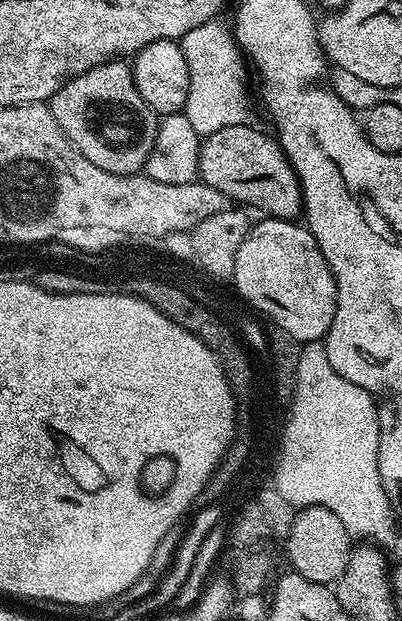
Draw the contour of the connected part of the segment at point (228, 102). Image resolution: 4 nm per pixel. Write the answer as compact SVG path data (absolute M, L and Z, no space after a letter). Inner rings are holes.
M214 19L203 23L199 27L187 31L179 41L183 55L187 59L187 71L191 75L191 83L187 91L187 103L183 112L186 119L191 122L191 127L195 127L195 131L203 139L223 127L243 125L250 120L249 101L245 98L244 91L241 90L241 61L243 65L241 47L232 32L226 26L224 29L219 22L220 20Z

